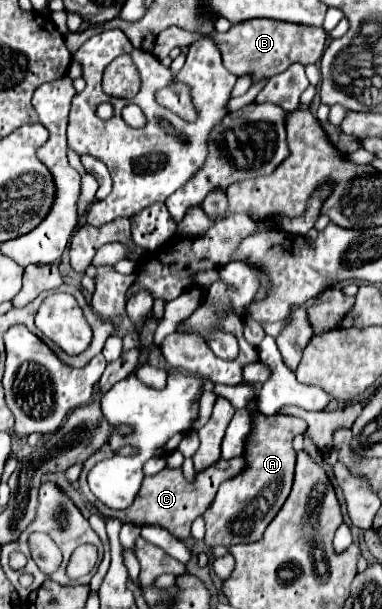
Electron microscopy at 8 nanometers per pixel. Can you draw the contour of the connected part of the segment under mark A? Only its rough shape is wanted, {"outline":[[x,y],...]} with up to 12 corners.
{"outline":[[256,414],[246,470],[204,512],[206,546],[262,538],[308,424]]}

